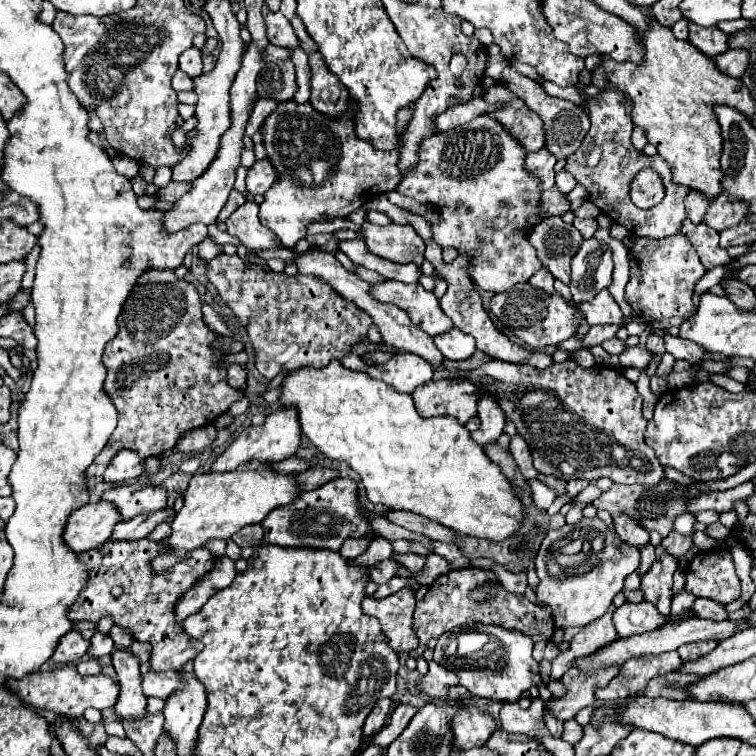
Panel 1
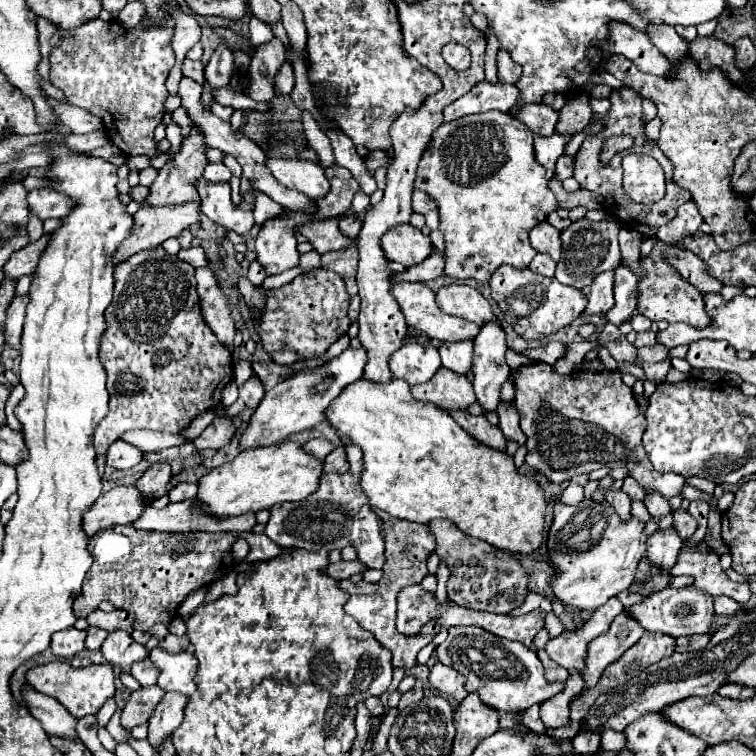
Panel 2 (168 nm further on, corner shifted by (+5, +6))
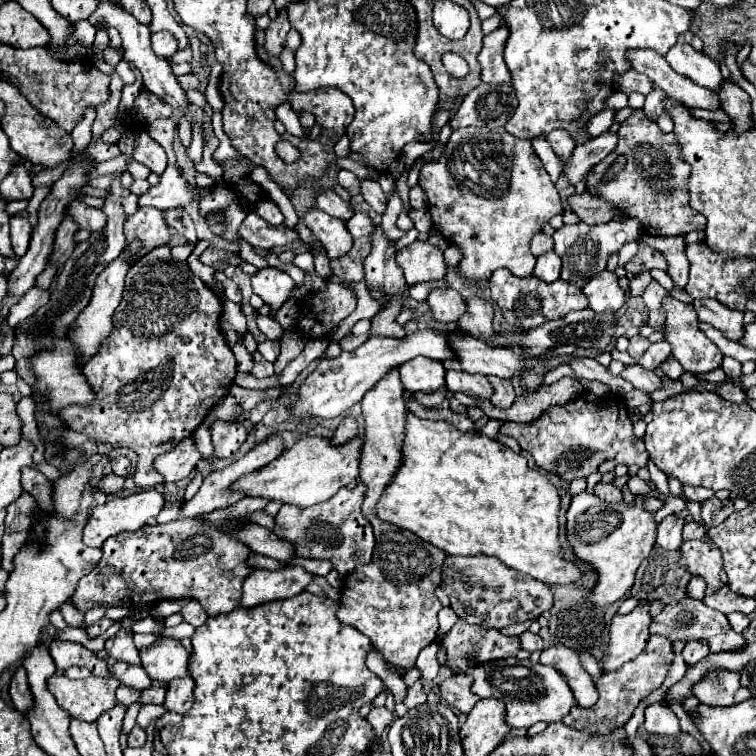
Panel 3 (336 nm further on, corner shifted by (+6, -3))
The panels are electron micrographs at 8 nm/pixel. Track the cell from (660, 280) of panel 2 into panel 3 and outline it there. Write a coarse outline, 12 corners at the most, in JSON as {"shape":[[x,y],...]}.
{"shape":[[663,301],[665,339],[689,373],[721,367],[723,353],[699,329],[691,305]]}

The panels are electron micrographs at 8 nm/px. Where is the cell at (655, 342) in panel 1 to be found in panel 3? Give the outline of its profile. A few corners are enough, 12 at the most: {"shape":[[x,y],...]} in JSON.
{"shape":[[635,335],[629,339],[629,355],[641,357],[649,339]]}

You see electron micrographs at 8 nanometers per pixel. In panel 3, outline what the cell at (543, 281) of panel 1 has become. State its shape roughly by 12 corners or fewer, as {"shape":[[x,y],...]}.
{"shape":[[555,251],[537,257],[535,277],[559,279],[561,261]]}

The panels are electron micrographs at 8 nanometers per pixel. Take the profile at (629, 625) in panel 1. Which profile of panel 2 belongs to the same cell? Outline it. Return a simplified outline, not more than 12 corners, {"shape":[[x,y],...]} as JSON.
{"shape":[[664,588],[624,608],[646,632],[708,632],[712,596]]}

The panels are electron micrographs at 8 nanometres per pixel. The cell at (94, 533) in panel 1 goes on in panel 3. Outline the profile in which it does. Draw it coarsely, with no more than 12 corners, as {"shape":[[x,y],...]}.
{"shape":[[157,489],[111,499],[91,509],[83,543],[103,547],[161,513]]}

